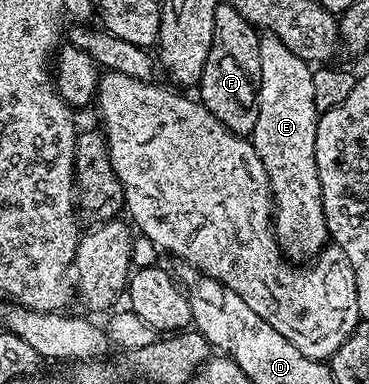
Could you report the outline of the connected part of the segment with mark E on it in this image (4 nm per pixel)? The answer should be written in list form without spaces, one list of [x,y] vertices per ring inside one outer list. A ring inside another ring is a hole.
[[[269,34],[261,35],[260,61],[258,122],[254,122],[250,139],[258,158],[262,158],[274,197],[272,231],[276,234],[277,246],[289,261],[311,262],[330,240],[314,158],[318,113],[314,106],[313,69],[307,61],[288,50],[278,37]]]

